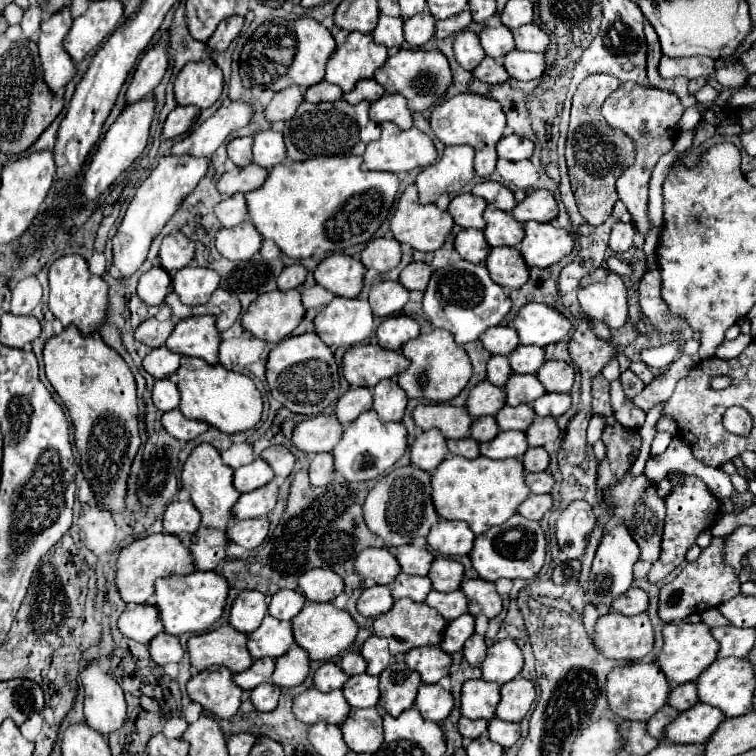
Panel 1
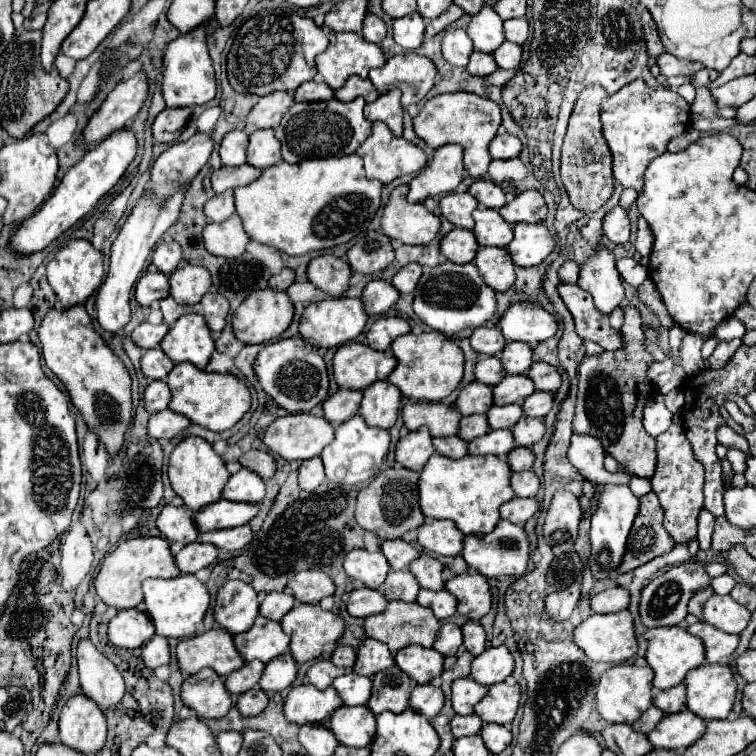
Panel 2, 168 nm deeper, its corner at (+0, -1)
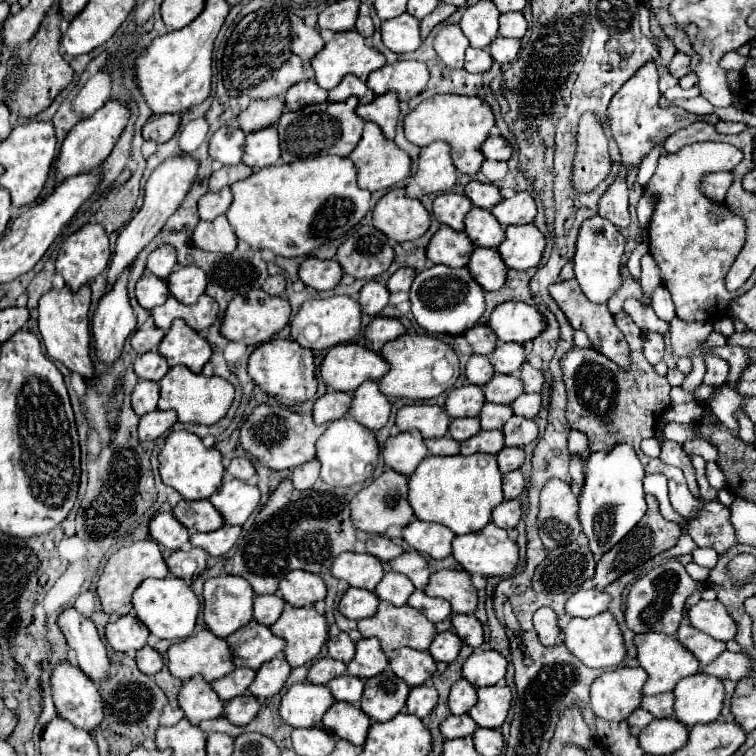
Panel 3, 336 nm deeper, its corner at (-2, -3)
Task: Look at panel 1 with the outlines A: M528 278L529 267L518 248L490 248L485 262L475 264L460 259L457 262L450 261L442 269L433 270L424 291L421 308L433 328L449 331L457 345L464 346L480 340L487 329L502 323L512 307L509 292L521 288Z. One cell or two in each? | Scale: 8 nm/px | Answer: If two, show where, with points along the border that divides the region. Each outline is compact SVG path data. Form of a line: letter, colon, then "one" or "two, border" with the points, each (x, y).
A: two, border (485, 262), (484, 264), (489, 276), (497, 284), (509, 291)

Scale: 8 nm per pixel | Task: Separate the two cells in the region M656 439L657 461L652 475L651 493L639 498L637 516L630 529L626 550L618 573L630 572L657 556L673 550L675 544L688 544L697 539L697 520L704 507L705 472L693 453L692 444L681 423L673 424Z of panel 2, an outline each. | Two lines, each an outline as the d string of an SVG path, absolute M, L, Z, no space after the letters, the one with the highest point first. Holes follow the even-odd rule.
M681 423L673 424L656 439L657 461L652 475L652 491L659 498L663 508L663 526L674 539L675 544L688 544L697 539L697 520L704 507L705 472L700 460L693 453L692 444L686 436Z
M653 492L639 498L637 516L630 529L618 573L630 572L674 548L674 539L663 526L663 508Z

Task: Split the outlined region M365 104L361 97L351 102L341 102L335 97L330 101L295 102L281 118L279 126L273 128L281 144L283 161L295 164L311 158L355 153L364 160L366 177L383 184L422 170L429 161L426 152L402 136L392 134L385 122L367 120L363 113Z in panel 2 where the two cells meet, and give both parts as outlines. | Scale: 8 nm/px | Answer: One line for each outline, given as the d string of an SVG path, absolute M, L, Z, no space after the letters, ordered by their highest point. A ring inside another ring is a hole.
M335 97L330 101L295 102L279 126L273 128L281 144L283 161L295 164L311 158L354 154L372 132L373 123L363 113L365 104L361 97L351 102L341 102Z
M377 121L372 124L372 132L356 150L355 154L364 160L364 171L366 177L370 180L377 180L383 184L392 182L394 178L406 176L406 174L414 174L418 170L422 170L429 161L426 152L419 148L416 144L409 142L392 134L392 131L385 125L385 122Z

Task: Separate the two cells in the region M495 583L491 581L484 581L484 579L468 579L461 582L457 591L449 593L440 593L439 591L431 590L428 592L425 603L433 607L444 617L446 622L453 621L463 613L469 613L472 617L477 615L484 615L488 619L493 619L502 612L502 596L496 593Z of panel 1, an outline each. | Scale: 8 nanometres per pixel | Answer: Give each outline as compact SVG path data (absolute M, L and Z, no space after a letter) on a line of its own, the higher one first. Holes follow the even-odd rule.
M484 579L463 580L460 591L468 598L468 612L472 617L484 615L493 619L502 612L502 596L496 593L495 583Z
M460 588L449 593L431 590L428 592L425 603L436 609L446 622L453 621L468 612L468 598L464 596Z

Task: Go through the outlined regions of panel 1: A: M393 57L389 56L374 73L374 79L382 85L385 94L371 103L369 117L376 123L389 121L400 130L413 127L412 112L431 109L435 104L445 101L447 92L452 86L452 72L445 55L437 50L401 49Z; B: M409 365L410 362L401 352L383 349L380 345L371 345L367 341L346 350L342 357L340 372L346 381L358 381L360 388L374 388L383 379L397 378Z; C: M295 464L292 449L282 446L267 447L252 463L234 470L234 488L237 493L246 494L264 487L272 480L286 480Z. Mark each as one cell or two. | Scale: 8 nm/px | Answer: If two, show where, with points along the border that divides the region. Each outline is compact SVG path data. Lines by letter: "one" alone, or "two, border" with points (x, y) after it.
A: two, border (385, 94), (391, 92), (400, 94), (411, 112)
B: one
C: two, border (258, 457), (268, 465), (276, 479)

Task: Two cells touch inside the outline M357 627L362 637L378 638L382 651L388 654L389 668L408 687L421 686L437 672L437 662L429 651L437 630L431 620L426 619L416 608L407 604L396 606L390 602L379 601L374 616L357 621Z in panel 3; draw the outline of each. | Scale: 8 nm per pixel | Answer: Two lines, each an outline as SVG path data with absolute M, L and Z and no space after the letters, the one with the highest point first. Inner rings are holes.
M379 601L377 612L370 618L357 621L357 627L362 637L376 637L384 653L390 654L404 647L413 650L429 651L429 646L437 634L436 627L431 620L426 619L416 608L404 604L396 606L390 602Z
M404 647L388 654L388 657L389 668L408 687L421 686L437 672L437 662L430 655L430 651Z

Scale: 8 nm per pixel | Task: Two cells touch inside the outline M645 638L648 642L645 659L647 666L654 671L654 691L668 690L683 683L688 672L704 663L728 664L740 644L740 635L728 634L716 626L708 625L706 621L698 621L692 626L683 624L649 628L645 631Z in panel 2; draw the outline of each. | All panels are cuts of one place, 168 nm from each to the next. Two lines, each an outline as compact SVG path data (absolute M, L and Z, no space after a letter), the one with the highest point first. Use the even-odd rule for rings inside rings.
M706 621L686 627L688 633L694 634L704 643L707 664L728 664L732 660L732 654L740 644L740 635L728 634L716 626L708 625Z
M685 624L649 628L645 631L645 638L648 642L645 659L647 666L654 671L654 691L668 690L683 683L688 672L706 663L704 643L694 634L688 633Z

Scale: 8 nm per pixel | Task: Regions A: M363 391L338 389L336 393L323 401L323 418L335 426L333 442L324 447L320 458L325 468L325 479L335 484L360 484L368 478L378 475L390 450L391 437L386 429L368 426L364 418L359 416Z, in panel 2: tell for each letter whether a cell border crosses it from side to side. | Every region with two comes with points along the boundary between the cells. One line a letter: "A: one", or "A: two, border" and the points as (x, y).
A: two, border (358, 414), (353, 414), (335, 427)

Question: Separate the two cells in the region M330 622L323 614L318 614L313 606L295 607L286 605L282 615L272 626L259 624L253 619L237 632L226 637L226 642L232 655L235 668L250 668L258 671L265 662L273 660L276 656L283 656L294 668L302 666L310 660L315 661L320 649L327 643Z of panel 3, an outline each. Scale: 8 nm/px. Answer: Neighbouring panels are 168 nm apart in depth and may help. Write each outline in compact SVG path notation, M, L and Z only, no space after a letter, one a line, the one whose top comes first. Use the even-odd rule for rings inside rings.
M286 605L282 615L270 630L285 642L283 655L294 668L310 660L315 661L320 649L327 643L330 622L318 614L313 606L295 607Z
M253 619L237 632L226 637L235 668L258 671L265 662L283 656L285 642L274 636L269 626Z

